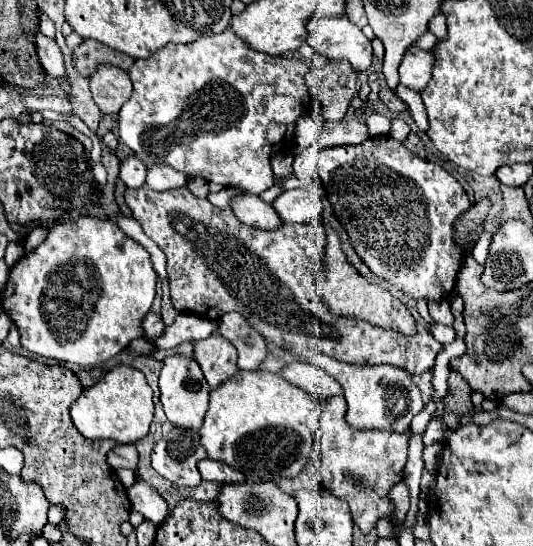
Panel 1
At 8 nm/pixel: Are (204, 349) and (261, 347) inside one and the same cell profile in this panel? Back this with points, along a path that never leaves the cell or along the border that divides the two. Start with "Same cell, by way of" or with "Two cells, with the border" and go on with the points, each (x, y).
Two cells, with the border (218, 333), (235, 346), (238, 352), (238, 367), (240, 369)

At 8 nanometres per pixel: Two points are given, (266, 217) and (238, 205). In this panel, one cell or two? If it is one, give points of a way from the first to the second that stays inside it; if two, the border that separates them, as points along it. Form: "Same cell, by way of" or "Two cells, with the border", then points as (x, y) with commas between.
Same cell, by way of (253, 207)

